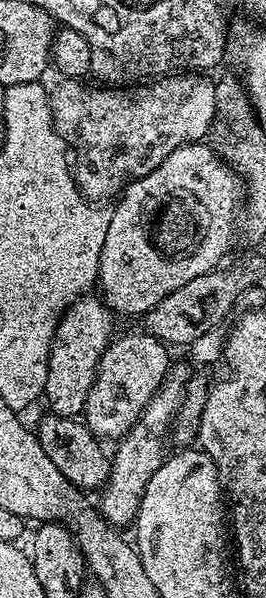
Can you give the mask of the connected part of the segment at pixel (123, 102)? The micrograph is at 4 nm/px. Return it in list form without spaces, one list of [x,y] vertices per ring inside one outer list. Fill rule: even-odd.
[[[181,72],[176,76],[161,76],[156,80],[150,81],[148,84],[133,84],[128,88],[113,89],[106,88],[101,84],[92,84],[93,86],[85,86],[81,80],[61,80],[58,81],[57,87],[52,87],[49,107],[51,108],[51,116],[53,117],[53,126],[57,130],[61,141],[71,151],[71,169],[73,178],[77,182],[77,187],[81,189],[81,195],[88,198],[90,202],[97,204],[102,200],[100,198],[116,199],[126,186],[132,184],[135,180],[139,180],[143,176],[147,176],[147,172],[155,172],[155,168],[159,168],[159,164],[163,164],[163,160],[167,160],[167,156],[171,156],[171,152],[175,152],[175,148],[185,145],[187,142],[200,142],[206,136],[205,133],[212,131],[215,126],[217,117],[217,109],[215,108],[215,88],[216,81],[208,73],[205,72]]]

